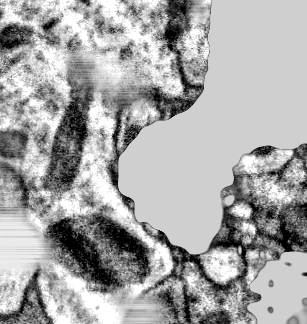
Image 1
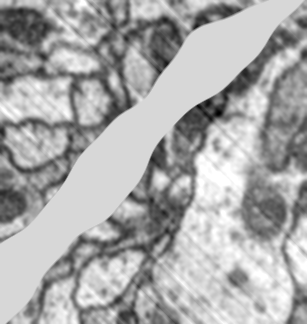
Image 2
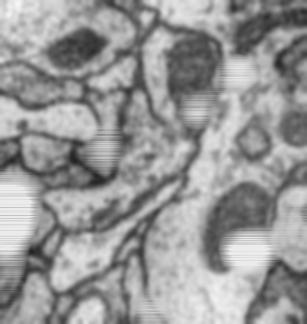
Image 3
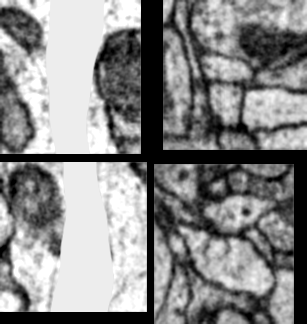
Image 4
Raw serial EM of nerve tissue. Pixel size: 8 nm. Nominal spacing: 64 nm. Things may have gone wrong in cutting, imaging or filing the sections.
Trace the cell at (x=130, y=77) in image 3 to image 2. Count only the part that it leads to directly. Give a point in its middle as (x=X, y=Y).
(x=65, y=61)

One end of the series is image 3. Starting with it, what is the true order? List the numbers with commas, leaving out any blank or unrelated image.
3, 4, 2, 1

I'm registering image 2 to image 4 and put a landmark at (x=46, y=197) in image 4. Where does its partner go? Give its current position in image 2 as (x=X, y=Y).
(x=247, y=224)

